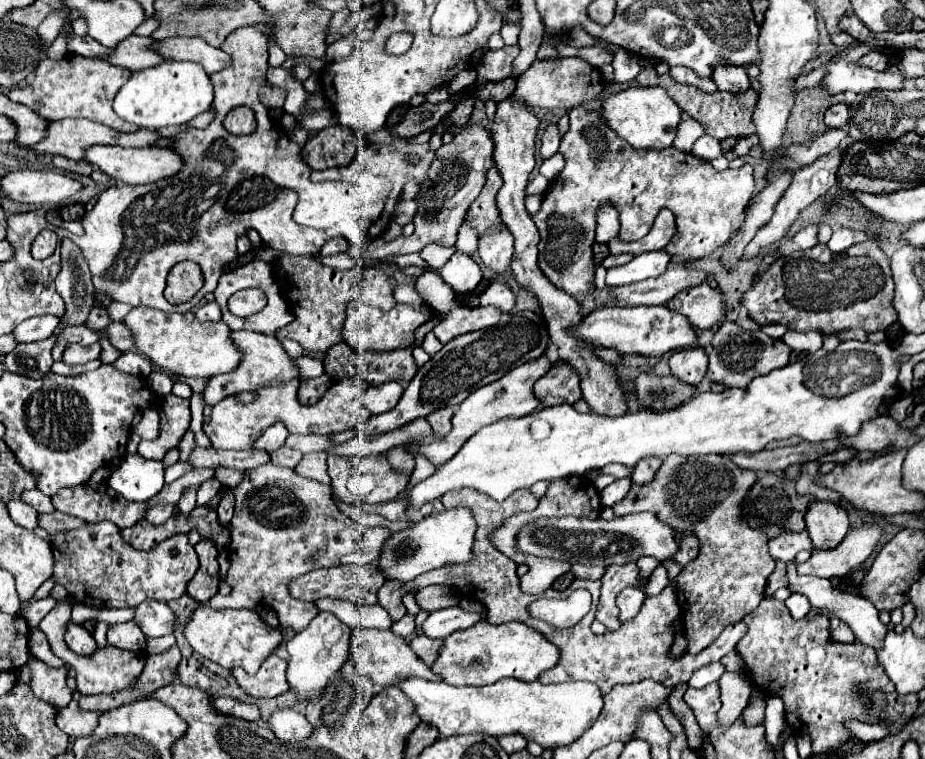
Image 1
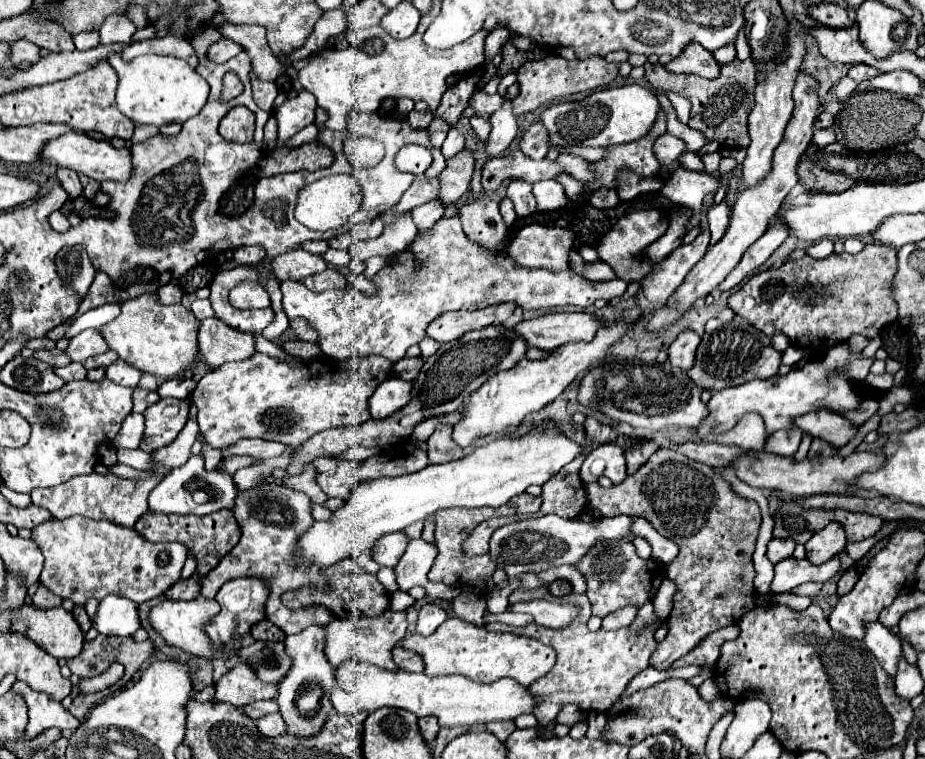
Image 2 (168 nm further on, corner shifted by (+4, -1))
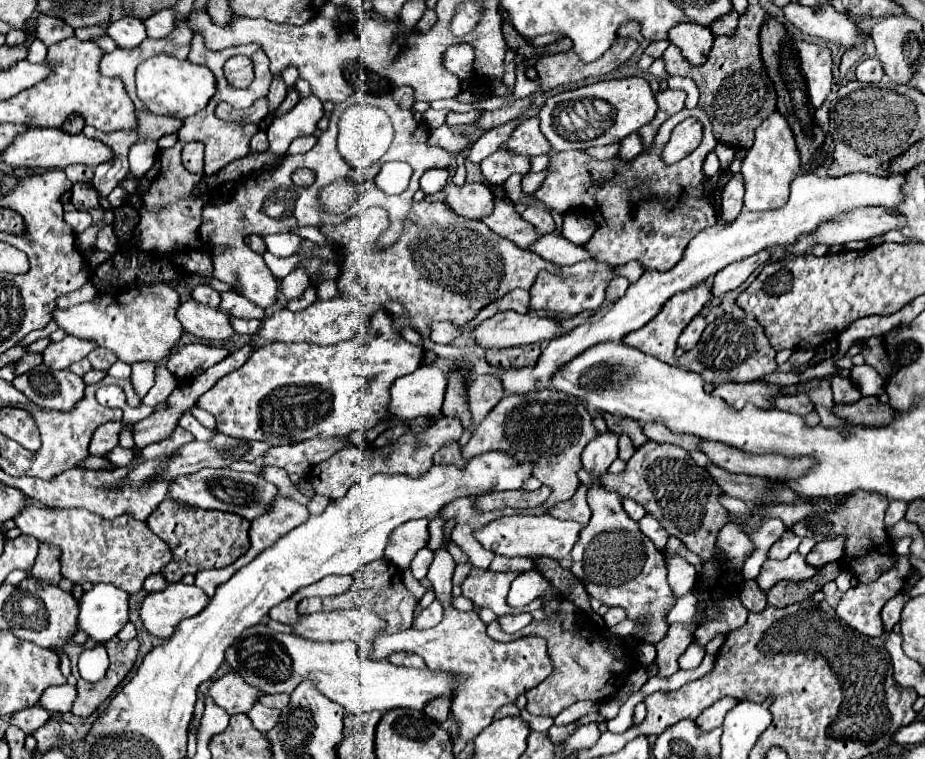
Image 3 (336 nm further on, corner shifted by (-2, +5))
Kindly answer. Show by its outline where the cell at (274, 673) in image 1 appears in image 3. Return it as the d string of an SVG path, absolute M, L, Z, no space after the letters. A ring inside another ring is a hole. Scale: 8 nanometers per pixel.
M229 671L221 679L217 679L209 689L213 701L229 715L249 711L259 699L259 693L261 691L257 687L245 683L245 679L241 679L235 671Z

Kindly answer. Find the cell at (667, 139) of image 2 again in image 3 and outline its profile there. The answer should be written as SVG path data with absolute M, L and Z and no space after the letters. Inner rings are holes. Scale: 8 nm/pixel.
M695 107L683 109L669 117L661 125L651 151L641 153L631 163L623 163L617 157L609 161L595 161L583 150L557 153L549 147L547 139L539 131L539 117L525 119L511 133L503 147L523 155L550 156L548 175L535 195L557 213L565 213L567 209L579 205L589 207L595 213L593 217L599 227L587 243L587 249L591 255L595 255L597 261L609 265L627 265L629 261L639 261L645 271L669 271L683 259L689 241L703 229L717 223L713 205L709 201L697 201L705 183L703 161L715 145L717 141L711 133L711 121L699 107ZM687 117L695 117L703 125L703 143L679 163L665 165L659 153L669 141L673 127ZM649 199L655 199L655 203L649 203ZM631 203L639 203L639 207L629 207Z

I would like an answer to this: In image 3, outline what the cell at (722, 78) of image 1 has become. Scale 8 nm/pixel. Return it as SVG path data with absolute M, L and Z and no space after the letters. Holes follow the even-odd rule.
M681 23L679 27L671 29L669 41L681 49L683 57L691 65L703 65L707 63L709 51L713 47L713 33L695 23Z

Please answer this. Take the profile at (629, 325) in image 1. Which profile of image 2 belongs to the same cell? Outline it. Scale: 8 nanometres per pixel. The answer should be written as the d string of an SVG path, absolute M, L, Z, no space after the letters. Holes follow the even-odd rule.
M549 313L525 319L513 331L525 337L529 347L553 351L569 341L591 341L601 325L603 321L591 313Z

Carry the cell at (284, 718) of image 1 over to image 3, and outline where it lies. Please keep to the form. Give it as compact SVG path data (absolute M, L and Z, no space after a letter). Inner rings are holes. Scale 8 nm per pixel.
M255 703L255 707L251 711L247 711L251 723L255 729L259 729L261 733L267 733L275 727L275 723L279 721L281 717L281 711L279 709L271 709L271 707L265 707L261 703Z

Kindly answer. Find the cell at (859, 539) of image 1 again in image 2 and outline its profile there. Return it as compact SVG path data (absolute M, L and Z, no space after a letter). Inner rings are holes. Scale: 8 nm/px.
M789 557L775 565L775 577L771 581L773 593L789 593L793 587L809 583L809 581L827 581L839 569L839 557L827 561L823 565L813 565L809 559L795 559Z

